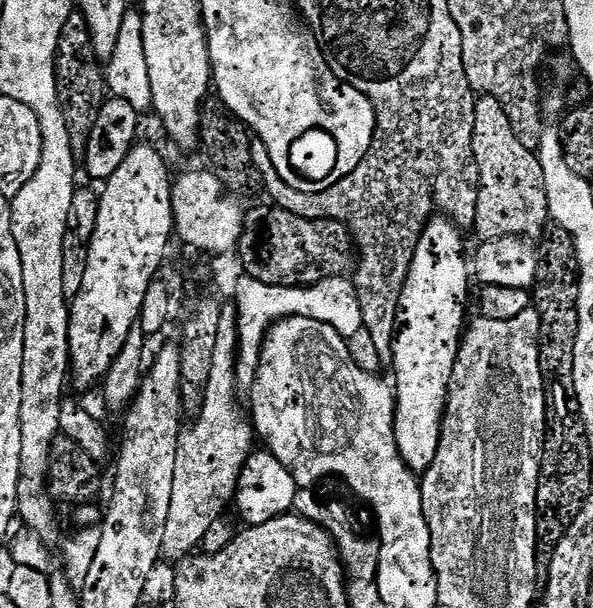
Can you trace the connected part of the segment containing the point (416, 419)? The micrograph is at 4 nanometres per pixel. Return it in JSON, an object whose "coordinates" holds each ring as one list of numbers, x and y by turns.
{"coordinates":[[435,217,428,222,415,243,415,252,411,254,411,267,399,291,399,303,396,305,392,363,389,366,392,372,395,371,395,444,407,468,416,473,428,471,437,457,443,413,447,406,447,390,451,384,453,365,457,361,461,336,465,330,463,302,467,299,469,263,466,258,463,260,463,239,459,234,460,228,450,218]]}

